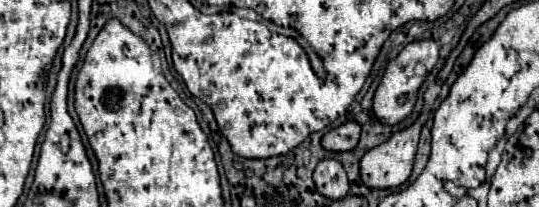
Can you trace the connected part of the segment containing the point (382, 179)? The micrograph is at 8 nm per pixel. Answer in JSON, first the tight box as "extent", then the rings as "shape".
{"extent":[360,114,428,188],"shape":[[[420,114],[410,128],[396,132],[384,144],[364,154],[360,160],[360,178],[368,188],[396,188],[408,180],[420,130],[426,120],[428,116]]]}

